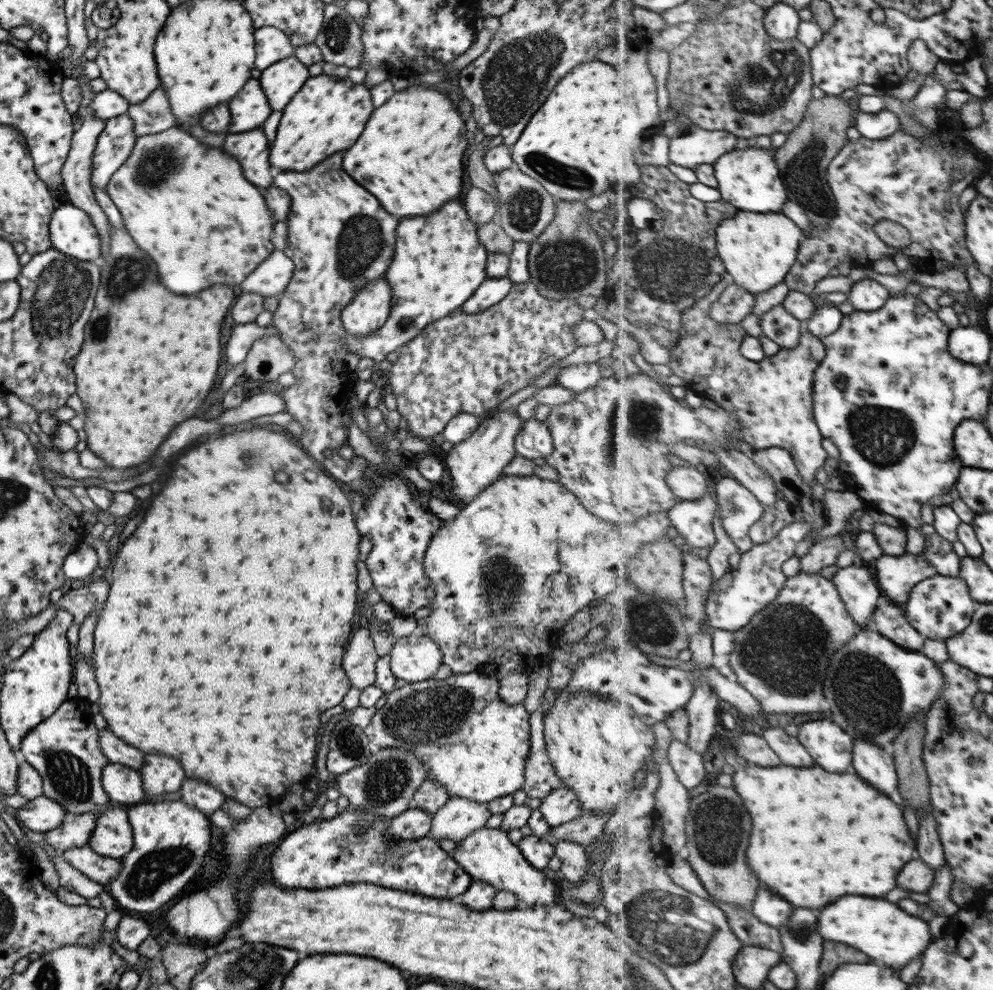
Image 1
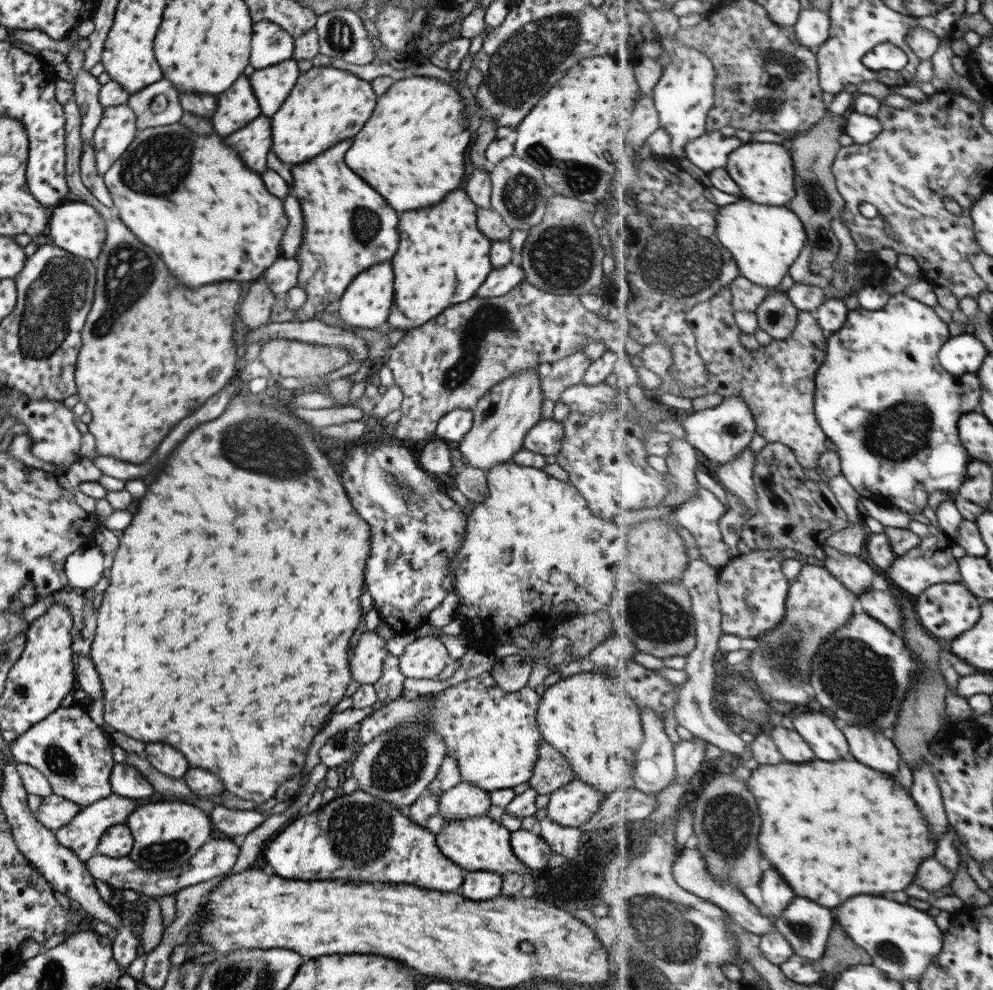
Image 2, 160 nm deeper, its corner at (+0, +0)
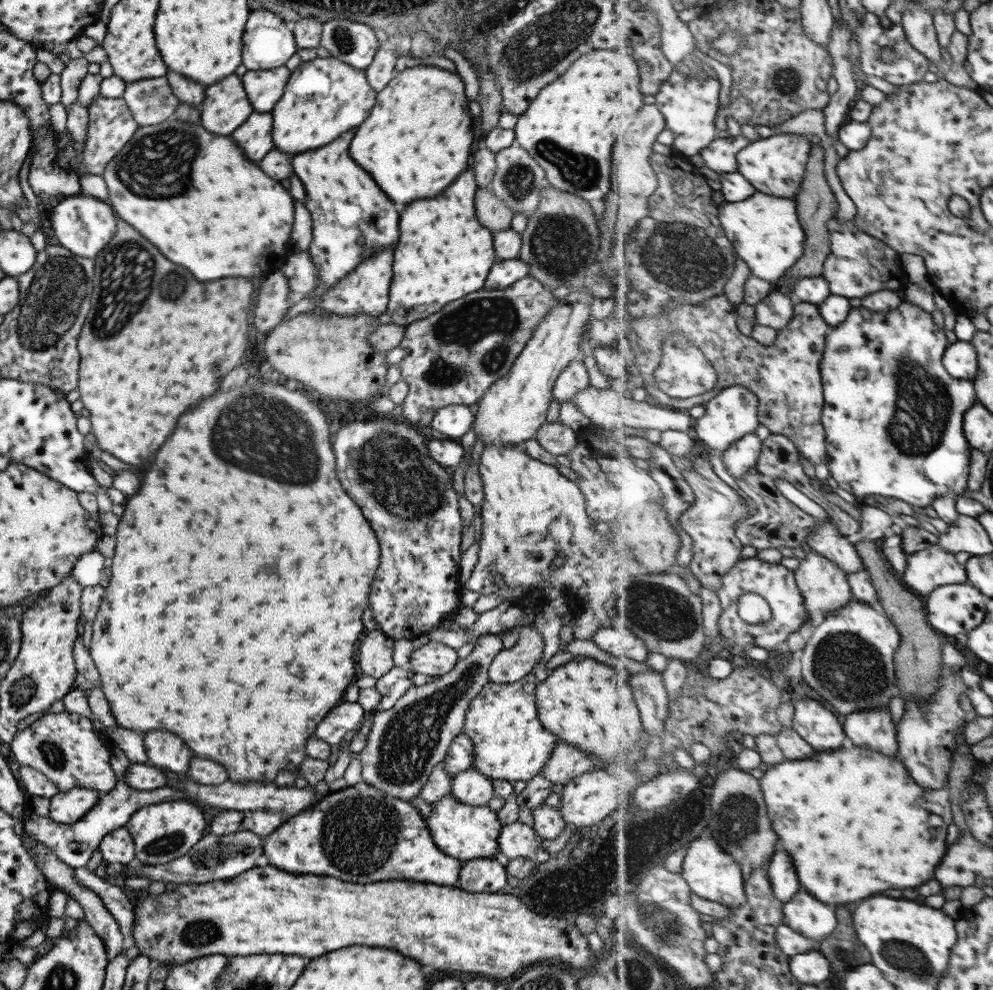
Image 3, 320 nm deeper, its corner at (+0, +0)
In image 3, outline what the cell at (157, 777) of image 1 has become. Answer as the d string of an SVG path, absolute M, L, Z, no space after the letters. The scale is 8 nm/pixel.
M153 730L141 734L146 760L151 765L166 768L171 772L185 774L188 770L191 752L177 736L165 730Z

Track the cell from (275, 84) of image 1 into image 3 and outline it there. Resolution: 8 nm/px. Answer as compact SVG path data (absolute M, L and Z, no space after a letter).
M285 65L269 70L245 72L241 76L245 94L255 112L269 112L282 95L283 86L289 78L289 70Z

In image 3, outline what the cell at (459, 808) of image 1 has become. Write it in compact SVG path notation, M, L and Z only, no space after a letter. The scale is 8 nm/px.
M471 768L452 776L449 793L467 806L485 806L494 798L492 780Z

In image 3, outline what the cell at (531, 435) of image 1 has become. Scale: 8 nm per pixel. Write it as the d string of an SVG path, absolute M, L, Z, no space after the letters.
M557 422L542 424L533 436L543 450L552 455L567 455L576 445L575 432Z

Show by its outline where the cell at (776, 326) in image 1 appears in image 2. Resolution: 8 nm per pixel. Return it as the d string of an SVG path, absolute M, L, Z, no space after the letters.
M775 293L759 305L759 329L767 332L774 340L787 340L794 335L798 326L798 312L788 293Z

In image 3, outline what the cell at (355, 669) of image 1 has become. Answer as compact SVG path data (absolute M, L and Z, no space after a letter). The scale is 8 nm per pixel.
M377 628L365 632L357 646L357 666L361 677L379 679L393 667L392 650L394 641Z

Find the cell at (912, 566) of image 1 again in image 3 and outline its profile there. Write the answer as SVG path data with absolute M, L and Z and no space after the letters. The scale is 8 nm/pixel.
M933 545L908 557L903 580L911 590L925 597L945 584L969 582L966 565L955 559L955 553Z

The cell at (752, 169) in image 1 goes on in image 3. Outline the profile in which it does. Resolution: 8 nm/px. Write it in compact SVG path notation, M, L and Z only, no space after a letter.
M779 133L753 141L738 154L741 174L744 174L757 192L795 199L802 188L802 182L808 170L808 160L812 152L814 138L800 134Z

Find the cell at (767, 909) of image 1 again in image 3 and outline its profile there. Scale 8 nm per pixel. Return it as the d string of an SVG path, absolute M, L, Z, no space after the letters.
M779 850L773 856L771 868L768 868L768 876L772 882L776 897L783 902L790 901L801 890L795 864L793 864L787 850Z

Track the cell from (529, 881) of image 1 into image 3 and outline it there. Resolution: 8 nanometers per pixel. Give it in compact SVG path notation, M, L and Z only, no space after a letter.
M451 793L431 804L431 814L426 827L435 846L445 854L456 858L459 862L478 858L500 858L496 838L499 832L499 821L496 812L485 806L467 806L457 802Z

